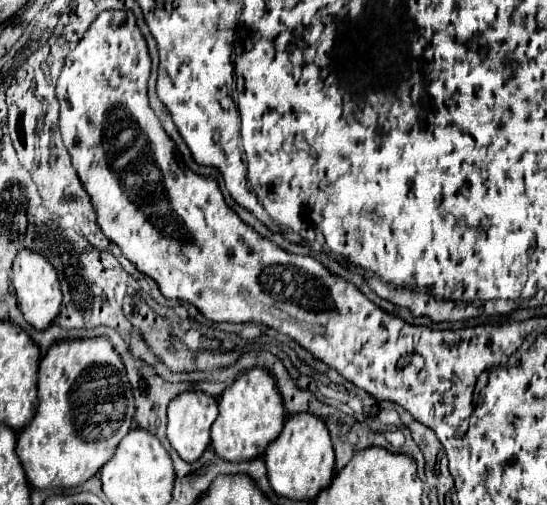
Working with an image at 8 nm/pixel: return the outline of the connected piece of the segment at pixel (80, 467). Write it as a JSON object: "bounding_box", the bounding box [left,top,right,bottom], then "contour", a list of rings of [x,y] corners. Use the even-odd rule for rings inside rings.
{"bounding_box":[17,337,133,489],"contour":[[[105,337],[59,341],[49,347],[39,365],[39,407],[33,421],[19,433],[17,455],[35,489],[77,487],[91,479],[115,453],[133,425],[133,395],[119,353]]]}

